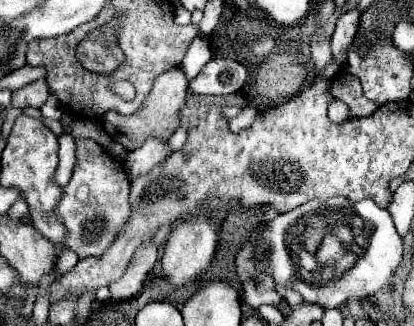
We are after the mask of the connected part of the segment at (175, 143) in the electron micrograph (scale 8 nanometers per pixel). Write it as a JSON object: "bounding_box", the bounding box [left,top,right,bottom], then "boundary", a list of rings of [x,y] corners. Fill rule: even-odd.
{"bounding_box":[168,124,188,152],"boundary":[[[180,124],[180,128],[168,138],[168,148],[176,152],[186,142],[186,134],[188,134],[188,128],[184,124]]]}

